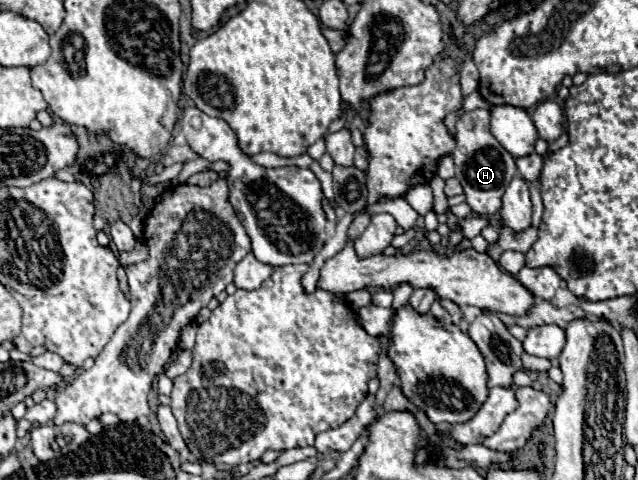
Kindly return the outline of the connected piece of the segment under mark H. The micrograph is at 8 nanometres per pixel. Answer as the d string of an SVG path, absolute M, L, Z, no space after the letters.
M476 109L464 113L456 123L456 149L452 153L456 169L454 177L464 189L466 203L480 217L498 215L502 209L504 189L510 185L516 175L514 157L492 137L490 133L490 113L486 109Z

